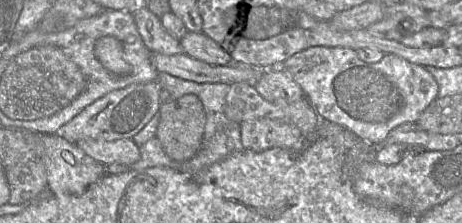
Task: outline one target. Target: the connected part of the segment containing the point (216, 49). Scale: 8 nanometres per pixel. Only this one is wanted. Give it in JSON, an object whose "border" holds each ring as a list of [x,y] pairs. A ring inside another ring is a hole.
{"border":[[[187,31],[179,43],[185,54],[207,64],[233,66],[238,63],[231,53],[216,44],[203,32]]]}

